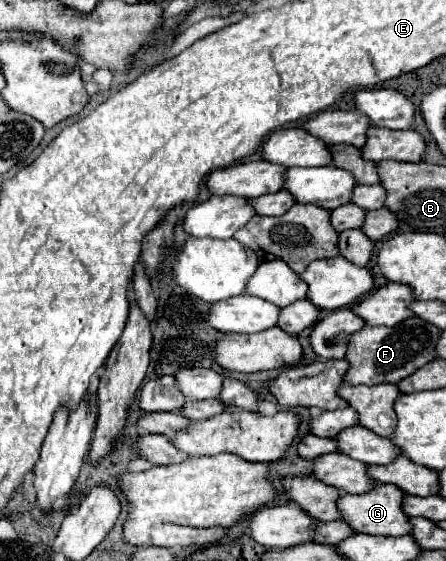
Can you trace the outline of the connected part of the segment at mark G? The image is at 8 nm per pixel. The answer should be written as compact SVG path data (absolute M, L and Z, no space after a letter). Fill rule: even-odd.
M379 484L371 492L365 494L343 494L339 498L339 510L343 512L343 520L355 528L355 532L363 534L383 534L383 536L405 536L413 532L413 524L403 512L405 492L395 488L393 484Z

